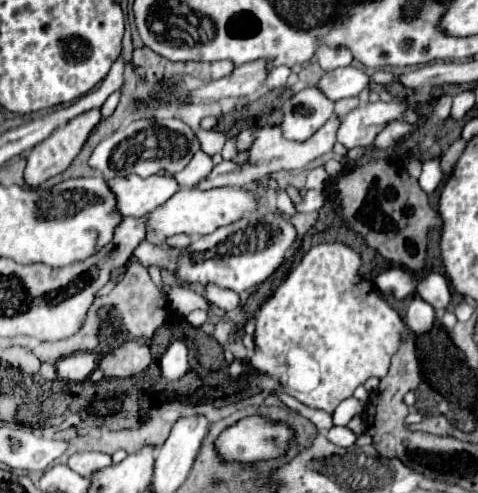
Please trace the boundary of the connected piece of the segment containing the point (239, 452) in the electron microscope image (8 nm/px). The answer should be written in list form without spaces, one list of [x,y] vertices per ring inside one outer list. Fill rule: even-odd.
[[[248,415],[238,419],[234,425],[226,427],[218,439],[216,439],[216,451],[222,459],[222,463],[240,463],[256,467],[262,461],[286,457],[290,443],[296,441],[296,431],[292,425],[280,419],[270,419],[266,415]]]

